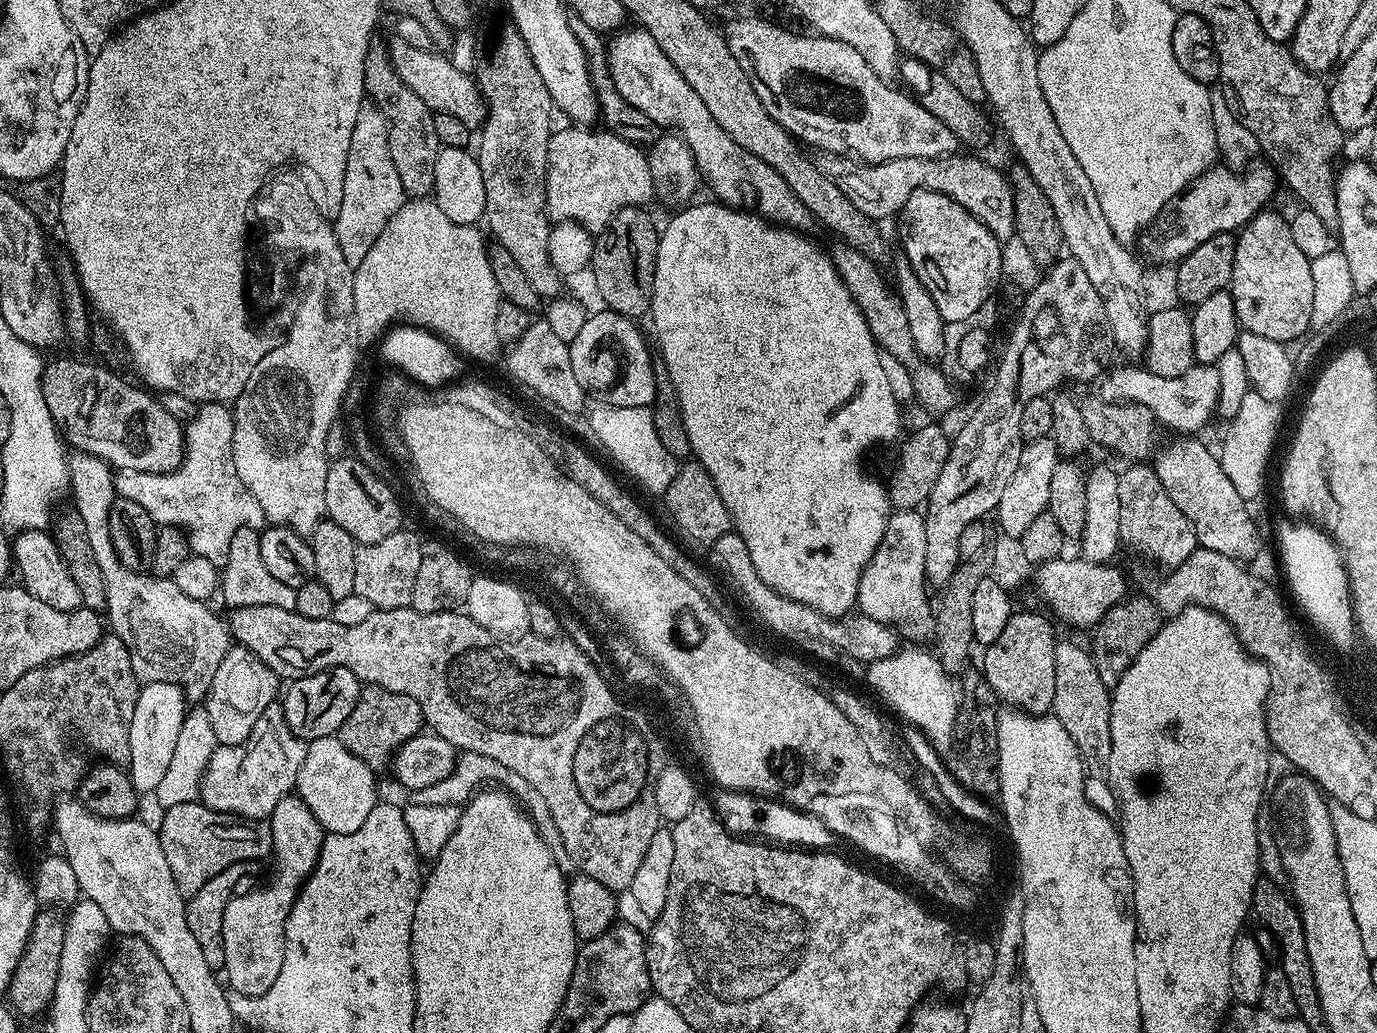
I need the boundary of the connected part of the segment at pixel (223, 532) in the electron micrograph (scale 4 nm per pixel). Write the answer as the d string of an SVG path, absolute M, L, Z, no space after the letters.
M220 402L201 403L196 417L187 421L184 429L182 463L173 472L117 475L117 497L138 502L157 526L183 530L191 555L210 558L216 568L223 569L226 554L230 554L230 538L243 528L260 530L266 524L258 498L254 498L254 494L246 490L242 478L238 478L232 457L233 442L232 408Z

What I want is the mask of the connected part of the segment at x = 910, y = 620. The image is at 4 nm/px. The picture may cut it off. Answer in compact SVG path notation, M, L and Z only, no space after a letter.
M901 508L893 511L888 518L888 525L882 534L882 542L878 542L878 550L874 550L874 558L866 566L862 578L858 582L856 602L863 615L874 618L874 622L891 624L901 637L908 642L924 642L933 635L936 627L934 604L928 600L930 585L928 575L924 572L926 566L926 522L923 515L914 508Z

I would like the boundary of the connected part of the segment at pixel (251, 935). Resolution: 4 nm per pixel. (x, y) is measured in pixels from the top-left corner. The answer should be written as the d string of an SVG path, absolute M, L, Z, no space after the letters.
M296 794L282 798L282 802L274 806L270 823L272 877L268 884L253 892L241 891L233 895L226 906L226 914L222 914L222 942L226 950L223 971L228 972L227 987L233 993L236 991L240 998L255 998L266 994L282 971L286 918L294 906L296 896L304 887L304 881L312 875L316 860L320 857L320 843L326 835L314 814Z

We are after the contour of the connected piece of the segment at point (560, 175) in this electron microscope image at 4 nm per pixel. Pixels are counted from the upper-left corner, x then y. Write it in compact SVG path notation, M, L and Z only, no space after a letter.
M567 126L568 128L557 127L552 133L550 142L548 143L548 173L546 174L546 202L548 207L546 209L549 217L553 221L563 222L565 220L572 220L576 224L581 224L587 232L599 234L607 228L609 222L623 210L623 208L635 208L637 206L647 205L647 200L654 196L654 185L652 182L652 171L648 165L648 157L643 151L639 152L634 145L628 140L623 140L623 135L617 134L612 130L603 130L604 132L592 132L591 127L588 126Z

